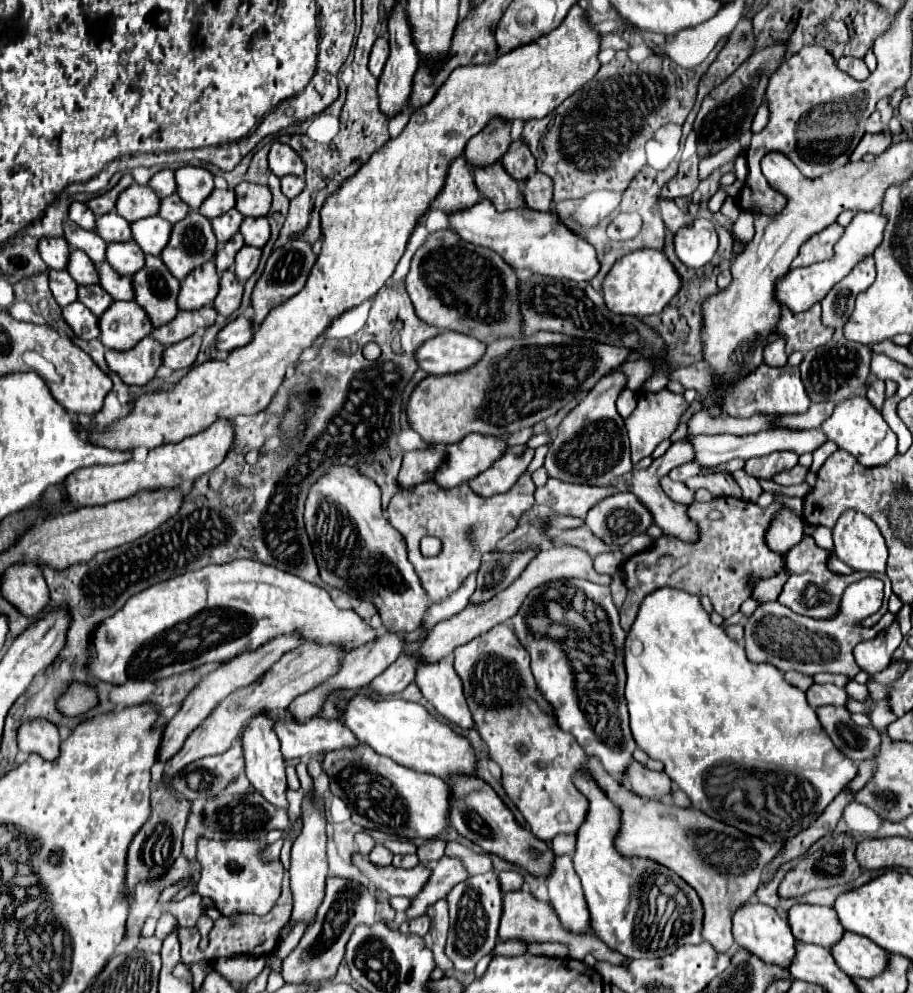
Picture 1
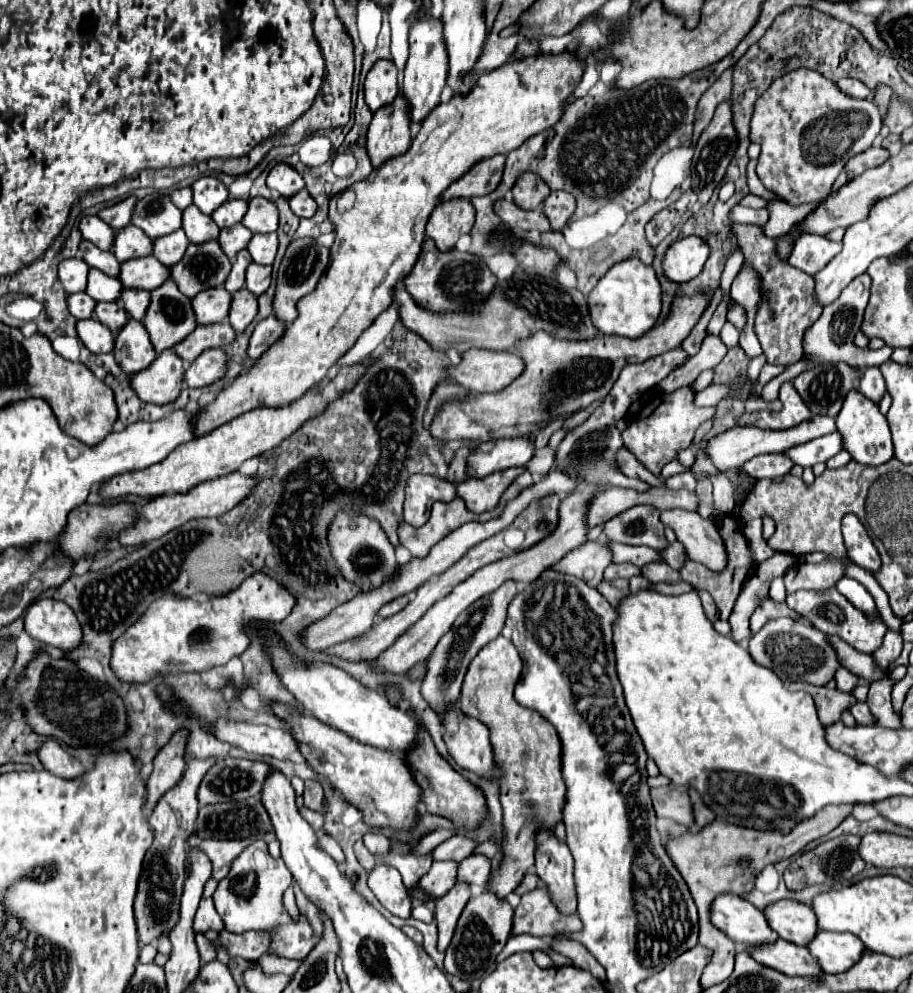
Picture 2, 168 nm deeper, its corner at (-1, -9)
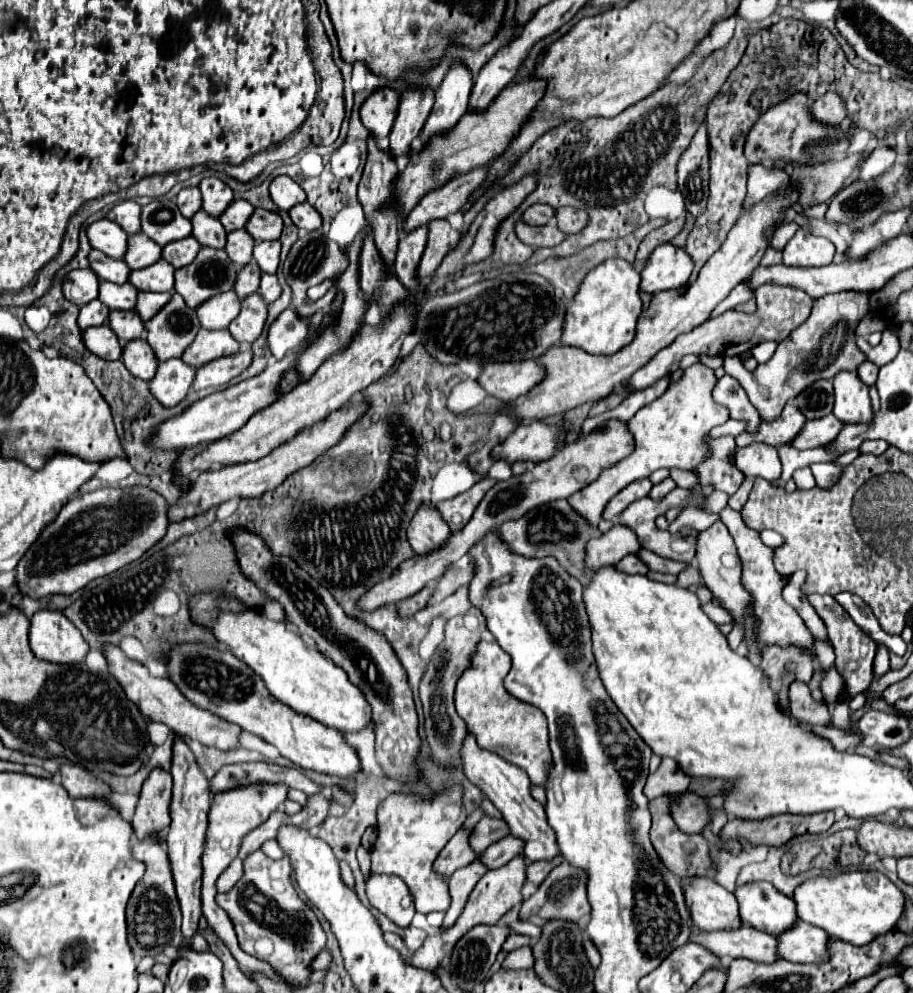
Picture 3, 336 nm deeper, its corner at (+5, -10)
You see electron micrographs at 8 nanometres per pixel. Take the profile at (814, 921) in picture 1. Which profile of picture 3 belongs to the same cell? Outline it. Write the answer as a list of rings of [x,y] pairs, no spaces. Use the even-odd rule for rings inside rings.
[[[749,882],[735,888],[733,894],[739,902],[741,922],[761,932],[779,936],[797,920],[793,900],[783,896],[769,882]]]

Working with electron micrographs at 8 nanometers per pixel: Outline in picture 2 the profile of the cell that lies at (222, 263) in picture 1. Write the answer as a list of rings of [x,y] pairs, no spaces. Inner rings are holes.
[[[245,249],[245,251],[239,251],[239,255],[235,257],[233,267],[231,267],[231,271],[229,271],[227,283],[223,285],[229,293],[235,293],[235,291],[239,291],[239,289],[245,285],[245,269],[247,269],[249,263],[251,263],[249,251],[247,251],[247,249]]]

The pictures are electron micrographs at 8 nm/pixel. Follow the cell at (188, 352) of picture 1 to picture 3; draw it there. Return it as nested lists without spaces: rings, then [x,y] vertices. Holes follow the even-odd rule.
[[[239,352],[233,356],[217,358],[201,368],[197,368],[197,376],[193,382],[193,390],[203,390],[203,388],[225,388],[229,386],[231,380],[235,380],[249,364],[253,362],[253,352]]]

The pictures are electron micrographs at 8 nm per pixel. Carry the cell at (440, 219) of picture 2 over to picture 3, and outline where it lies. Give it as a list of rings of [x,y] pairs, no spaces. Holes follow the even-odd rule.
[[[447,220],[429,222],[429,240],[427,240],[427,248],[419,260],[419,266],[417,266],[417,278],[419,280],[431,278],[433,272],[439,268],[441,260],[445,258],[445,254],[457,246],[459,238],[461,238],[461,234],[457,230],[453,230]]]

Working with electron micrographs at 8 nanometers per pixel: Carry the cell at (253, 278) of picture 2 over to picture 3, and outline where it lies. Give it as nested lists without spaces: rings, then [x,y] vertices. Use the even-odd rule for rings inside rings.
[[[263,274],[263,276],[261,276],[259,294],[263,296],[263,300],[265,300],[267,304],[269,304],[269,302],[275,302],[275,300],[281,296],[281,286],[279,286],[279,280],[277,280],[277,276]]]

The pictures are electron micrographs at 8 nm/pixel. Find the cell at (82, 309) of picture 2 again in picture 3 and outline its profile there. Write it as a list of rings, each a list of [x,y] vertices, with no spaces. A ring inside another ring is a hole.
[[[93,300],[91,304],[85,304],[79,312],[79,326],[91,328],[91,326],[103,326],[109,318],[109,308],[105,308],[105,304],[101,304],[99,300]]]

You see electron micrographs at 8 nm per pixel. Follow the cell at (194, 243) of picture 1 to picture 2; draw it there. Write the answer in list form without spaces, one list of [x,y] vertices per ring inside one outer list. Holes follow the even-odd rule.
[[[217,241],[191,243],[183,259],[171,265],[171,277],[179,291],[189,299],[209,287],[219,287],[231,271],[229,257],[221,251]]]

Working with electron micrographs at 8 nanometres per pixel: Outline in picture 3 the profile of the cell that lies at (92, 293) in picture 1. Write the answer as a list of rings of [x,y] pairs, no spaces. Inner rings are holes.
[[[113,310],[109,314],[109,326],[117,334],[117,338],[125,340],[125,342],[141,338],[145,334],[145,324],[137,316],[135,310],[131,310],[131,312],[117,312],[117,310]]]

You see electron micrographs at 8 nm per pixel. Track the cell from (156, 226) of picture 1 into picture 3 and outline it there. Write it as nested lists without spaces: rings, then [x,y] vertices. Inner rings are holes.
[[[193,236],[185,238],[185,240],[177,240],[177,242],[169,242],[163,248],[163,258],[173,264],[175,268],[181,268],[185,264],[191,264],[197,256],[197,252],[201,250],[201,244],[197,244],[197,240]]]

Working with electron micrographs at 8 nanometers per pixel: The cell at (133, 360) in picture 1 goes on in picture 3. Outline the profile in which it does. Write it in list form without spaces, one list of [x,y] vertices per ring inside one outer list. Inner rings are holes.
[[[179,358],[159,364],[155,378],[149,382],[151,394],[165,406],[177,406],[193,384],[195,368]]]

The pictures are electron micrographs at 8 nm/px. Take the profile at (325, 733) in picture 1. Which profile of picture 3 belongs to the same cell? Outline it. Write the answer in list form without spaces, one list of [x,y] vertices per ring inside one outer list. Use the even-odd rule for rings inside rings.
[[[105,644],[105,652],[103,652],[105,660],[107,660],[107,666],[109,666],[109,672],[119,680],[119,684],[125,688],[125,694],[129,700],[133,700],[139,710],[153,722],[163,722],[165,726],[169,726],[173,732],[181,734],[181,736],[189,736],[191,740],[197,740],[205,746],[215,746],[215,748],[221,748],[221,750],[231,750],[231,748],[237,748],[239,746],[239,726],[235,724],[229,724],[227,720],[221,720],[217,716],[213,716],[211,712],[205,712],[201,708],[197,708],[195,704],[191,704],[181,692],[177,692],[175,684],[169,684],[167,678],[157,678],[157,676],[151,676],[151,672],[127,658],[119,646],[113,646],[113,644]]]

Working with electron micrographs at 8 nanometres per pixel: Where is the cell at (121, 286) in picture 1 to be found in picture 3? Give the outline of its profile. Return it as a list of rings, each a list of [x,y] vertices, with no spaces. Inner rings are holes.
[[[139,292],[139,296],[137,296],[137,312],[139,312],[141,320],[151,320],[153,314],[157,314],[157,308],[161,308],[161,304],[169,302],[169,296],[173,296],[173,294],[171,292],[165,292],[165,294]]]

